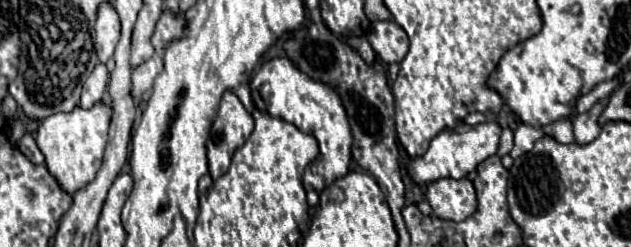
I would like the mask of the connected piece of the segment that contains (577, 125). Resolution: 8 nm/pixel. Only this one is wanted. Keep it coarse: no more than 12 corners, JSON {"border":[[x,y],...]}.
{"border":[[602,104],[574,118],[578,144],[588,144],[602,130],[598,116]]}

